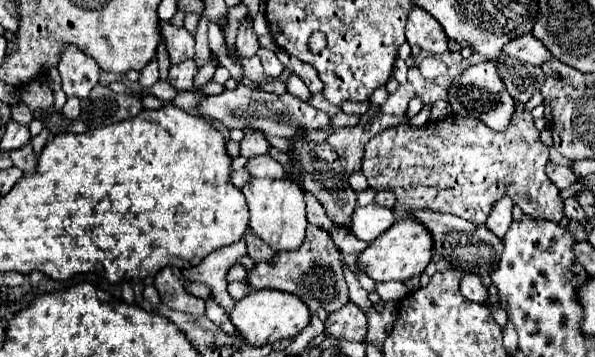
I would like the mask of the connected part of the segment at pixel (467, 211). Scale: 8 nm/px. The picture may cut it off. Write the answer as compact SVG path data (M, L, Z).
M524 109L512 115L506 131L494 131L488 129L488 125L484 125L484 121L480 119L456 115L428 123L416 131L408 125L390 127L366 144L361 171L372 189L392 191L396 195L396 217L406 217L408 209L434 209L482 225L490 215L494 203L508 195L528 217L558 223L564 215L564 201L560 199L560 191L544 171L546 163L548 147L540 141L540 131L534 127L530 111Z

